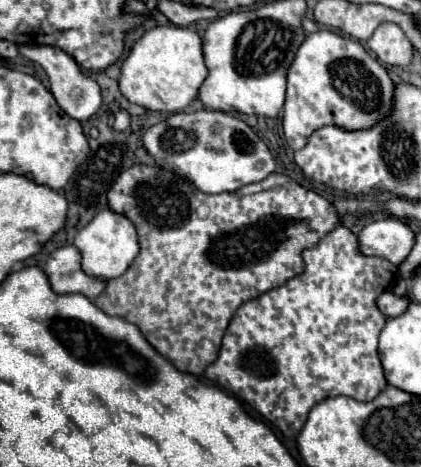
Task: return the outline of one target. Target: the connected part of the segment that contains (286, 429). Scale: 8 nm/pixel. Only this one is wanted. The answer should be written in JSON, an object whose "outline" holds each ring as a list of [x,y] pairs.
{"outline":[[[337,226],[315,246],[303,250],[303,262],[303,274],[245,302],[235,312],[225,330],[217,360],[205,368],[209,382],[247,402],[289,438],[301,432],[309,410],[317,402],[339,394],[367,402],[387,386],[377,356],[377,338],[387,318],[375,308],[375,296],[389,290],[399,272],[389,260],[359,256],[355,252],[355,234],[343,226]]]}

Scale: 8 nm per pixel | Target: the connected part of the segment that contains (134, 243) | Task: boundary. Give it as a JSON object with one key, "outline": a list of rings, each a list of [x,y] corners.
{"outline":[[[109,208],[99,212],[83,230],[79,230],[79,234],[75,236],[75,246],[83,256],[83,270],[89,276],[97,276],[103,280],[121,276],[139,254],[139,238],[133,222],[127,216],[117,214]]]}

